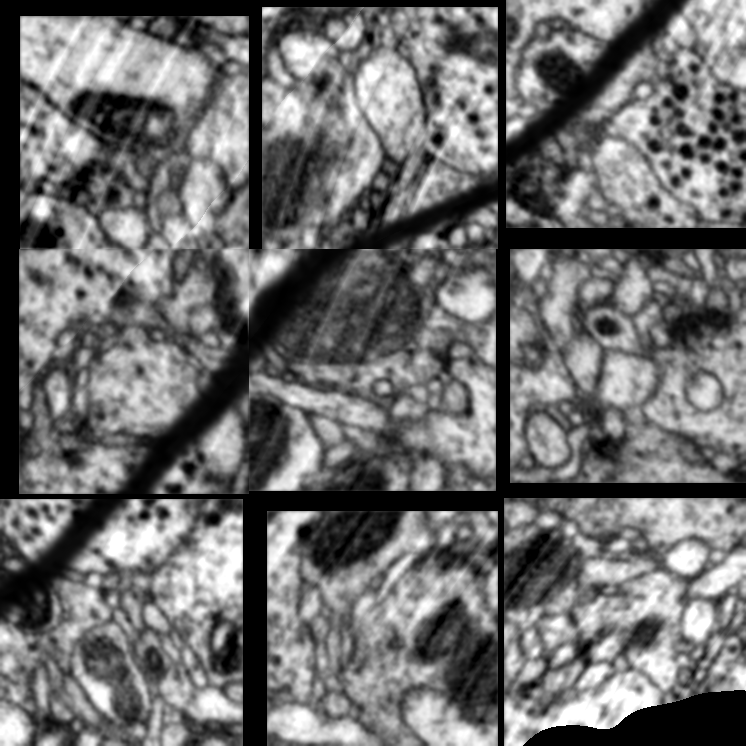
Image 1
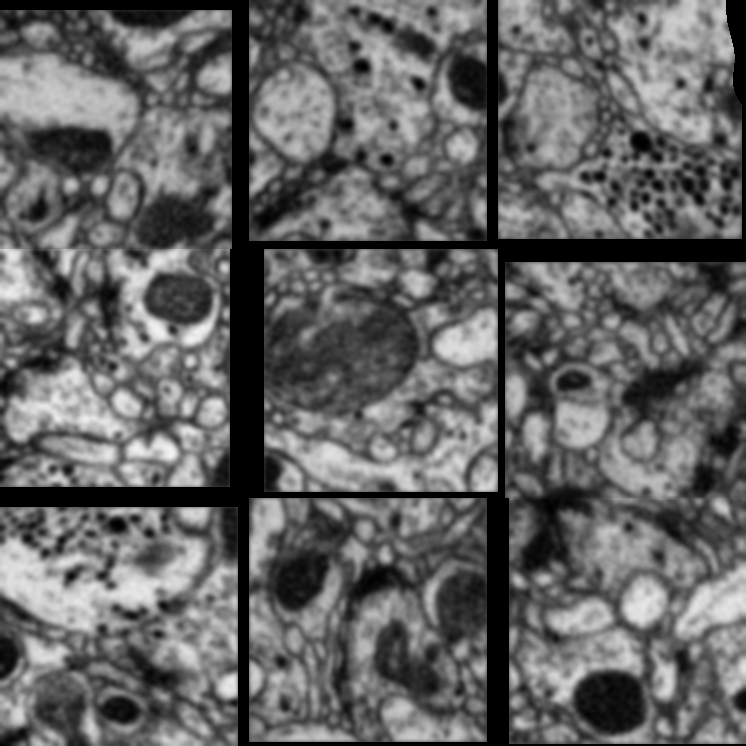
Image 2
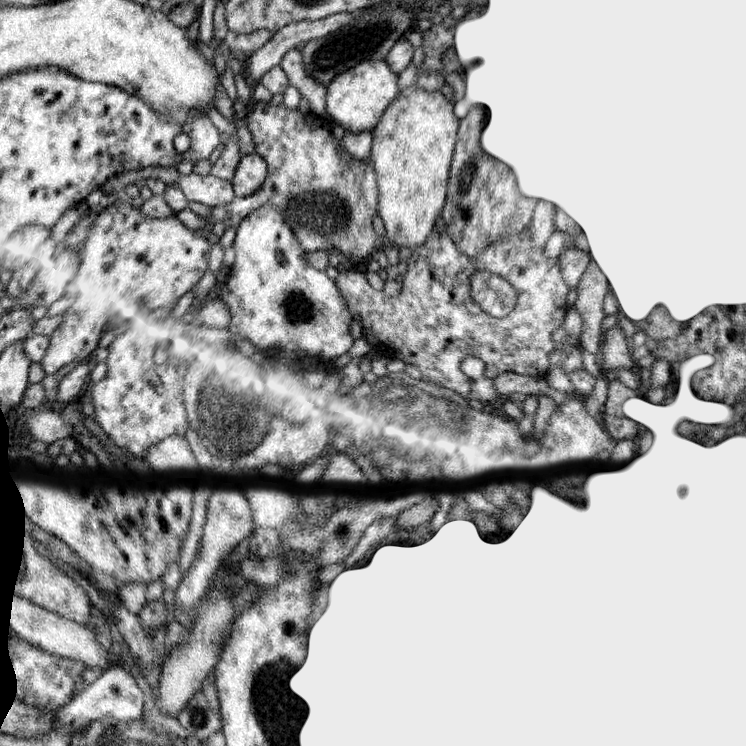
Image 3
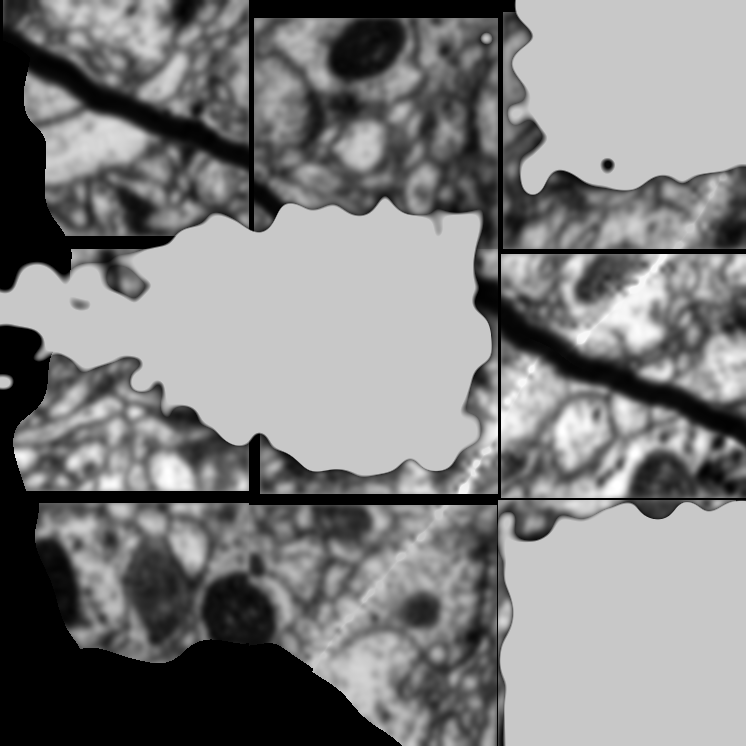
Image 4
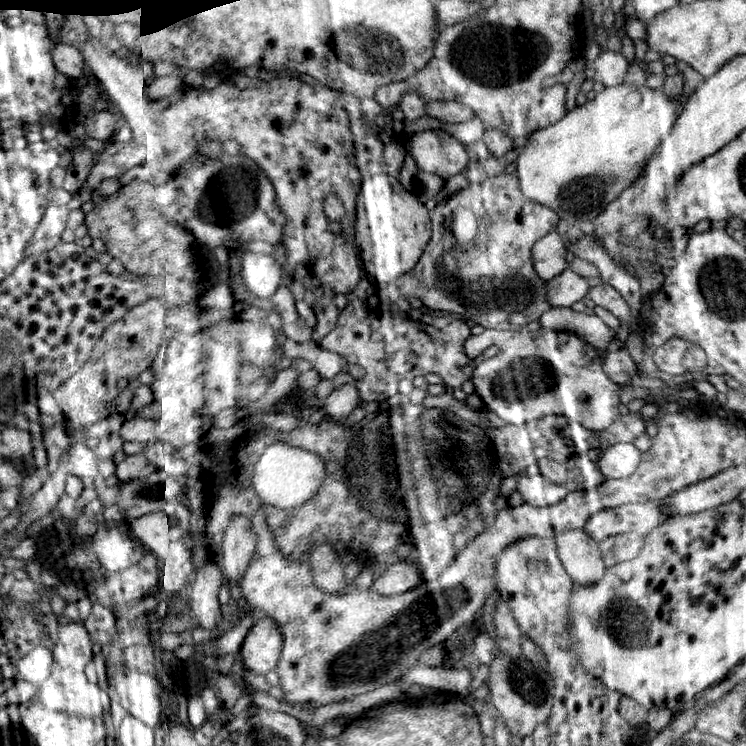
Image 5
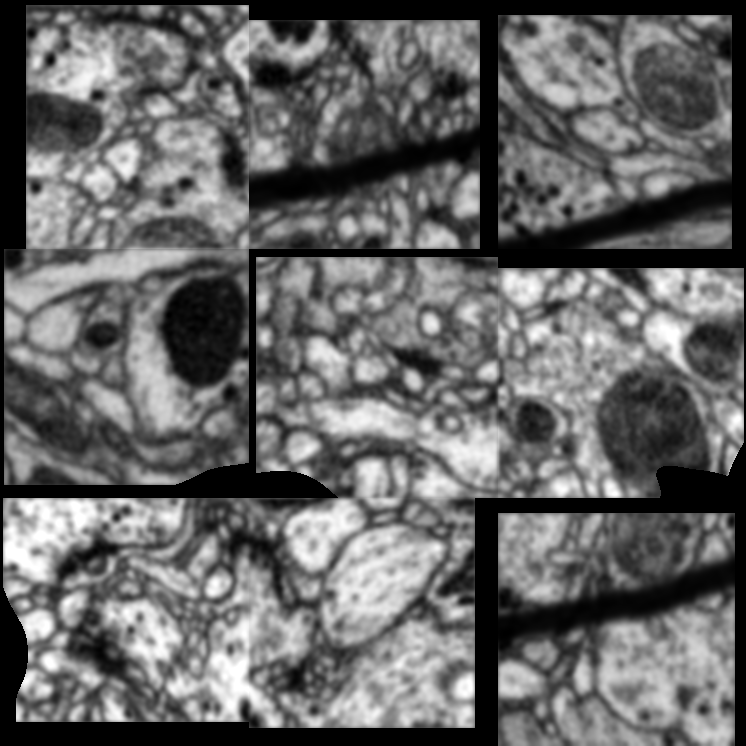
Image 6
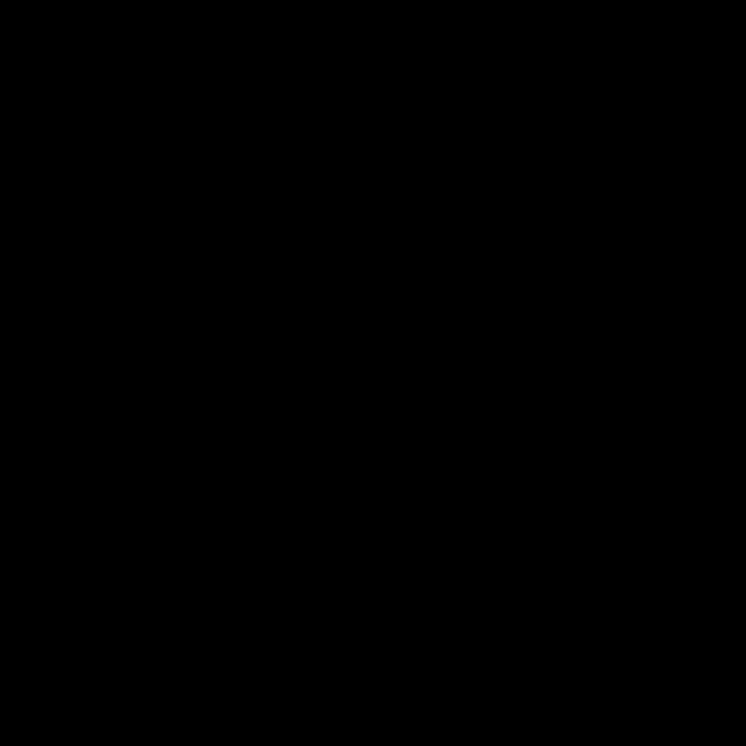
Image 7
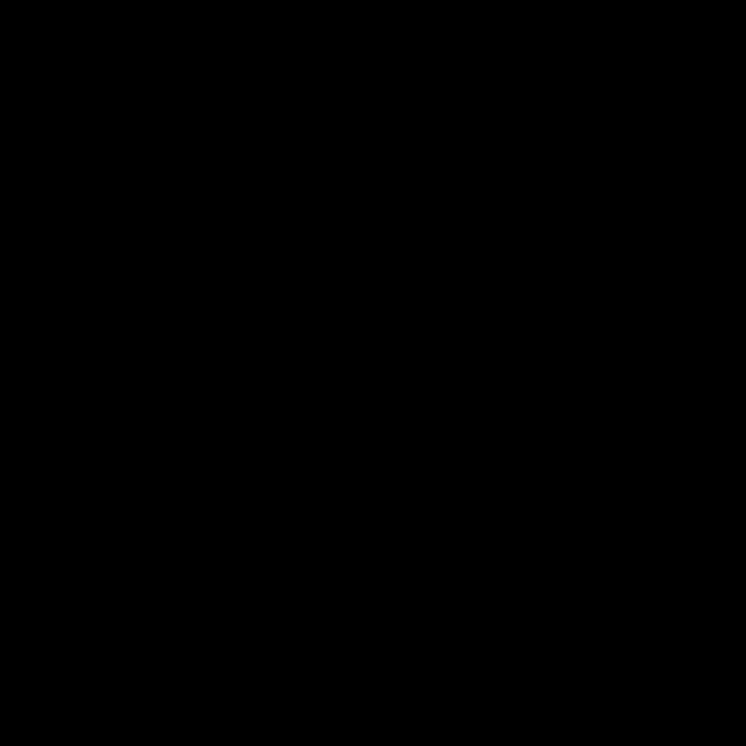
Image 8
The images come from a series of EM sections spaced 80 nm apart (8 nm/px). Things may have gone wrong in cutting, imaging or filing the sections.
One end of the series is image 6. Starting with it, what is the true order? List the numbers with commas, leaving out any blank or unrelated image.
6, 3, 1, 2, 5, 4

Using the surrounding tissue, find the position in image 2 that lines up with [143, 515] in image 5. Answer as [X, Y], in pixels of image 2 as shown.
[603, 402]

